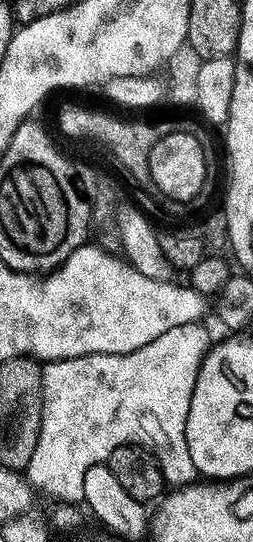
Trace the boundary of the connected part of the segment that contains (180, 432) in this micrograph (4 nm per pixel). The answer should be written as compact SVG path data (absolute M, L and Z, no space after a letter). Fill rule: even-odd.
M198 322L187 326L175 326L175 330L167 330L167 334L159 334L151 342L147 342L143 347L137 348L133 352L123 354L91 354L90 356L76 356L70 360L50 360L41 370L41 397L43 398L43 426L39 430L39 442L35 442L35 454L31 454L31 462L24 470L23 476L28 480L30 487L38 493L46 492L49 496L54 496L54 501L67 504L80 505L83 500L83 478L87 470L96 464L104 464L108 461L111 453L117 448L122 448L124 444L136 444L153 453L157 459L157 465L166 485L174 489L184 488L185 485L192 484L198 479L199 473L195 462L191 462L191 450L187 450L187 414L191 410L191 394L195 390L197 375L201 369L201 363L205 360L205 353L211 347L211 332L207 329L201 332L205 324Z

